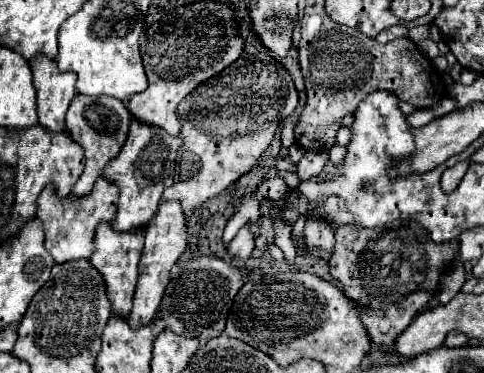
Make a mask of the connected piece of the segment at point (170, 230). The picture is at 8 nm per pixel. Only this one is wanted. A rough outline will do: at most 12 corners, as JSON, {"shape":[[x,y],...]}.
{"shape":[[161,201],[145,231],[131,327],[155,317],[187,249],[179,201]]}

